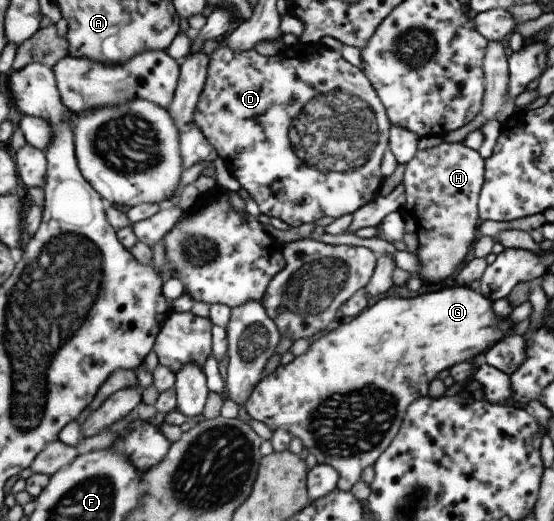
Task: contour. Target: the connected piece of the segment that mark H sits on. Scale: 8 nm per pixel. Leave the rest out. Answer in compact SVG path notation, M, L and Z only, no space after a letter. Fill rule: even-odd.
M445 140L434 148L418 150L404 166L402 186L406 192L406 202L404 202L406 212L402 214L402 221L410 228L408 236L412 236L418 244L418 246L406 245L406 251L417 256L420 266L417 275L424 283L429 285L442 283L470 254L471 246L478 237L477 202L484 180L483 174L484 162L478 152L470 150L464 144L447 143Z

